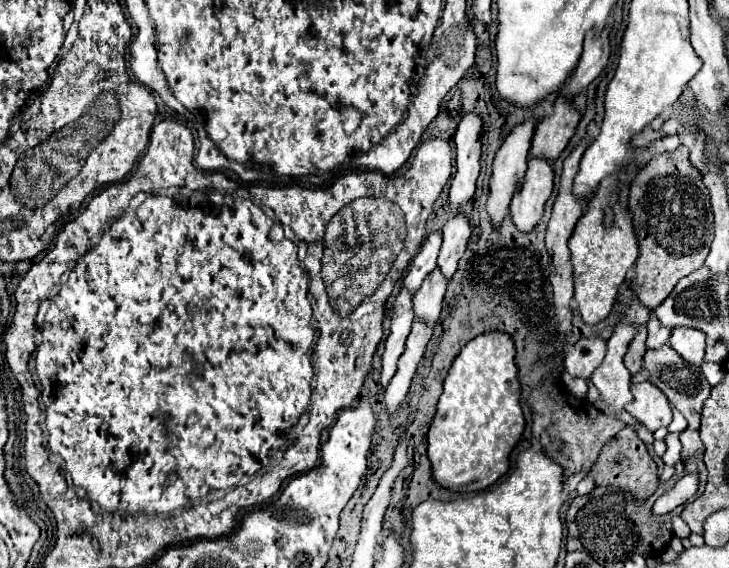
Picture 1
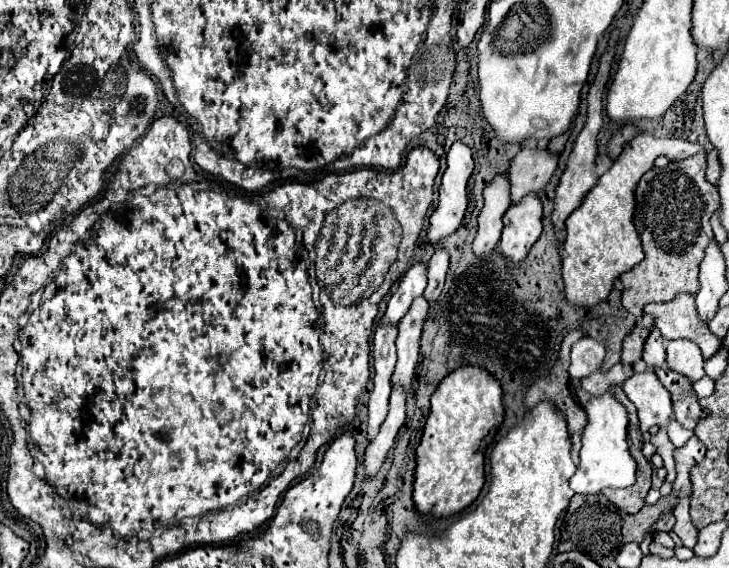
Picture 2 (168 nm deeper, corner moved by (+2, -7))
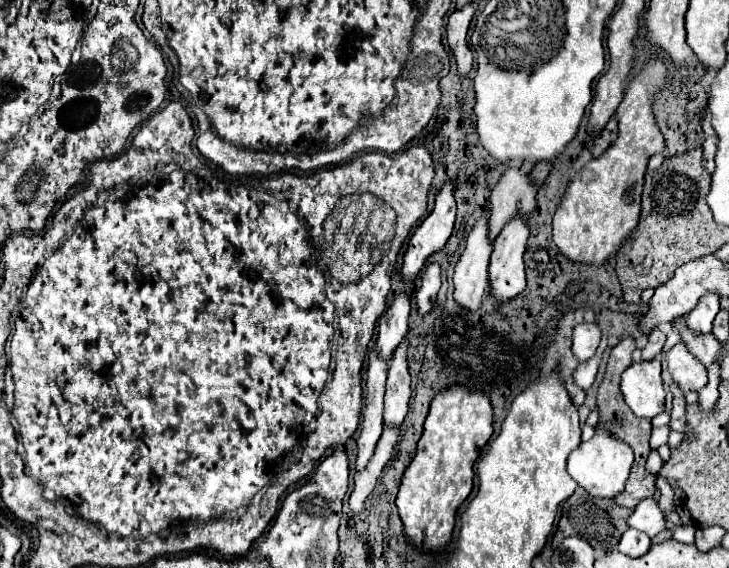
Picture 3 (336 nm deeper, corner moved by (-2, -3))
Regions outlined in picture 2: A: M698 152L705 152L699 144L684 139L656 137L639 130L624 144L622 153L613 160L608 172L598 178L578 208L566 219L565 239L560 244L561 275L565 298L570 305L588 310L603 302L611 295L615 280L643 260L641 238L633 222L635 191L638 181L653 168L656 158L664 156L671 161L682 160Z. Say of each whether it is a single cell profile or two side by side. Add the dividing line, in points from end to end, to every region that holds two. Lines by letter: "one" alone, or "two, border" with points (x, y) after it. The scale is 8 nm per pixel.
A: one

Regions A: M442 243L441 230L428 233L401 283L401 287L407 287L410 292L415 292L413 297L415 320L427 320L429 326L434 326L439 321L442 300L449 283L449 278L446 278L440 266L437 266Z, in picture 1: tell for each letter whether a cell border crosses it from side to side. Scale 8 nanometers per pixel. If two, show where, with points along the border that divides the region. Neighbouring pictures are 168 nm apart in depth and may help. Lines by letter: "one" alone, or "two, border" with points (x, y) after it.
A: two, border (437, 266), (423, 279), (420, 286), (414, 291)

